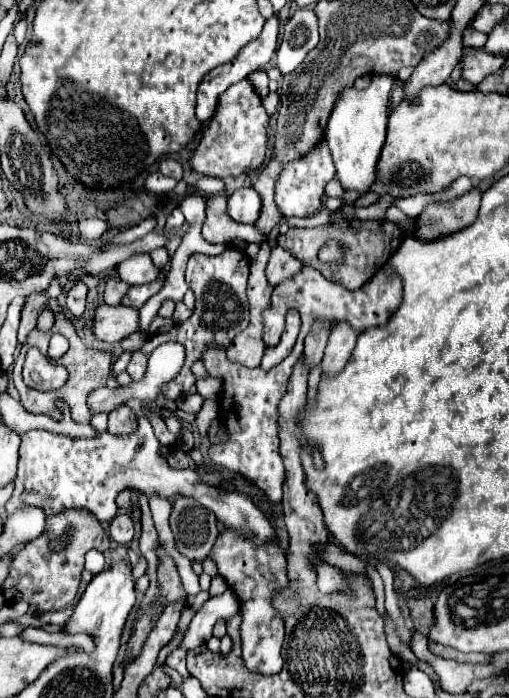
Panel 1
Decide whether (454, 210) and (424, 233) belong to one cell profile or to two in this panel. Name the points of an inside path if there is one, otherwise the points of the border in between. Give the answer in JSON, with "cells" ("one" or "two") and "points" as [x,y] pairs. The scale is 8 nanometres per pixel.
{"cells":"one","points":[[443,228]]}

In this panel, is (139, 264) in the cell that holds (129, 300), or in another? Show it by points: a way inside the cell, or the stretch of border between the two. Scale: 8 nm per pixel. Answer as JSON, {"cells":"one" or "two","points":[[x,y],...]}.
{"cells":"two","points":[[130,286],[146,285],[147,283],[156,281],[156,278],[158,278],[160,270]]}

